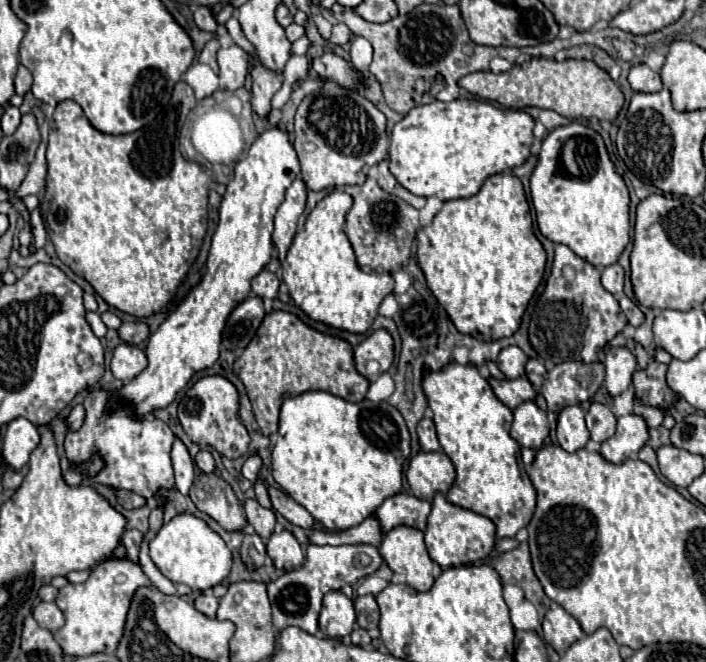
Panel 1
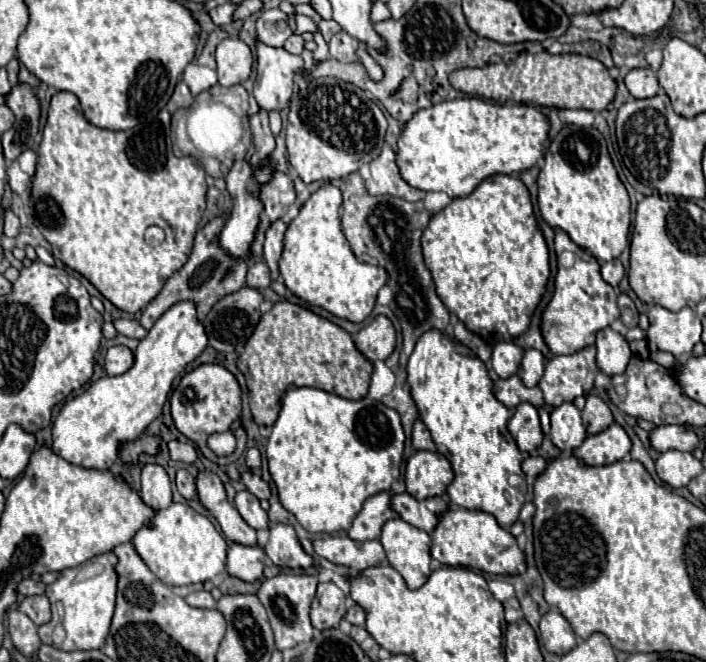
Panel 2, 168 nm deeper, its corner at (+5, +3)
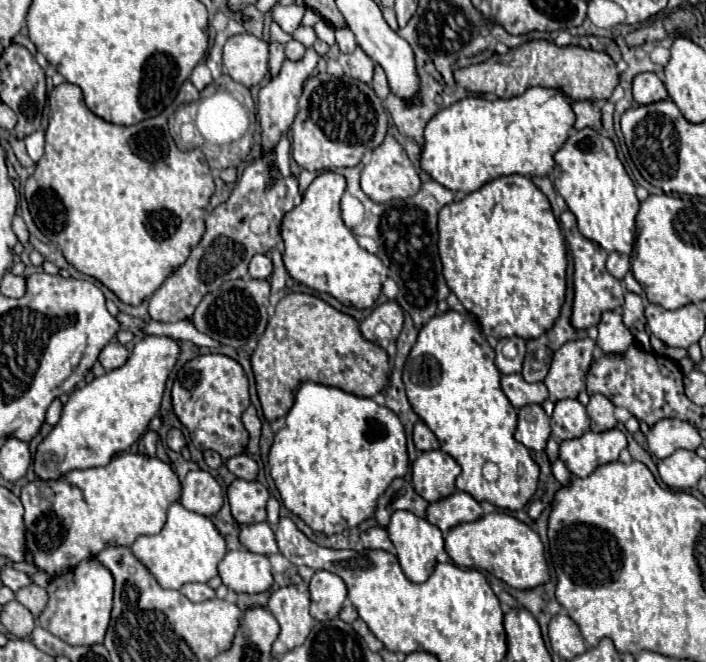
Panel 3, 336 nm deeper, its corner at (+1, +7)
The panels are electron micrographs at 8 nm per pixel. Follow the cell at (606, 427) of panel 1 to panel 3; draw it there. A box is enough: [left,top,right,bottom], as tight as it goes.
[586,393,618,431]

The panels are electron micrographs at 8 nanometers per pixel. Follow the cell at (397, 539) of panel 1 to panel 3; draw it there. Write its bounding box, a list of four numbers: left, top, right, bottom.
[388,511,444,583]

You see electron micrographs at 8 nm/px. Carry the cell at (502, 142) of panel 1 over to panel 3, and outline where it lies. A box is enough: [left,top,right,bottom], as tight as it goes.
[422,87,576,193]

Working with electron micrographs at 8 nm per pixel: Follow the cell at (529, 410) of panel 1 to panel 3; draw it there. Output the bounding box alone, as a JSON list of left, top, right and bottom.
[516,405,550,451]

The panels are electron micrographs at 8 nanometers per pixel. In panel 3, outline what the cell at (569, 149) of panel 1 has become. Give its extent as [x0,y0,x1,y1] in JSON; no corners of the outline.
[554,129,640,253]

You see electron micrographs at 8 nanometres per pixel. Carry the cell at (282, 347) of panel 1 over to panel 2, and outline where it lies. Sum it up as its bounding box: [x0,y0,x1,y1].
[236,301,372,425]

